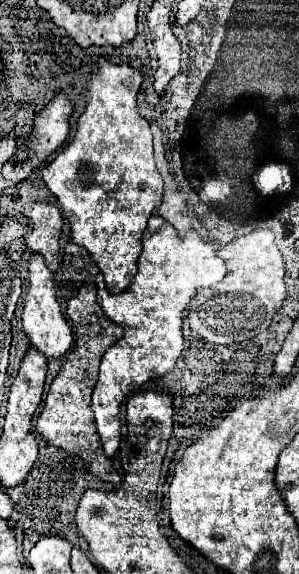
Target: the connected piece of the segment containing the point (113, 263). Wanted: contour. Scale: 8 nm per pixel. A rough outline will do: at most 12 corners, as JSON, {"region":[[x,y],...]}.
{"region":[[99,59],[43,169],[111,293],[163,197],[143,75]]}

